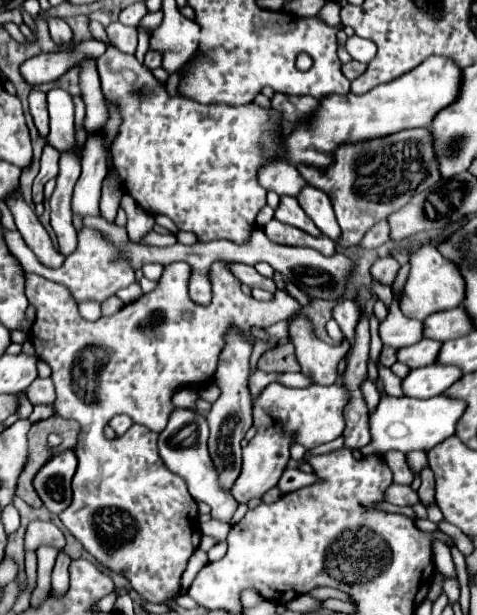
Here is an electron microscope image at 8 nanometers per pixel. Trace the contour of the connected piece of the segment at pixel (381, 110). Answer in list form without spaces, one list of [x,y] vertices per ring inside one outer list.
[[[97,21],[89,23],[89,30],[96,40],[107,45],[107,51],[97,59],[97,71],[101,79],[101,91],[105,101],[115,105],[121,113],[119,133],[113,139],[111,153],[115,163],[119,163],[119,177],[125,191],[137,201],[141,209],[151,215],[167,215],[179,227],[179,231],[193,231],[199,235],[199,241],[229,239],[243,243],[247,235],[255,229],[255,217],[265,205],[267,189],[259,185],[259,169],[271,159],[285,159],[291,165],[309,165],[317,169],[327,169],[335,161],[335,151],[347,143],[363,143],[371,139],[381,139],[403,129],[425,127],[431,123],[433,115],[455,101],[459,93],[461,69],[447,57],[429,57],[417,65],[411,73],[405,73],[385,85],[363,95],[325,95],[319,101],[319,107],[305,119],[299,121],[287,137],[281,137],[283,115],[277,109],[263,109],[255,103],[233,107],[227,103],[203,105],[185,95],[169,95],[165,83],[157,81],[151,69],[115,47],[107,39],[105,28]]]

